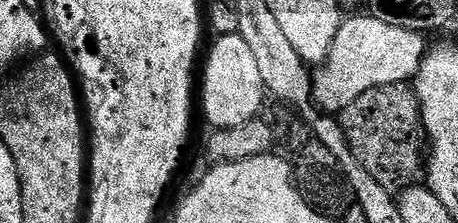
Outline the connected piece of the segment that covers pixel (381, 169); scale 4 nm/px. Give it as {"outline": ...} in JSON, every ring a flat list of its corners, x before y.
{"outline":[[408,82,382,84,378,88,370,88,370,92,362,92,362,96,354,100,354,104,340,111,338,121,358,164,362,164,362,168,366,168,366,172,370,172,370,176,374,176,374,180,382,184,382,188,399,192,421,181,426,170,426,135,420,101,416,98,415,89]]}

